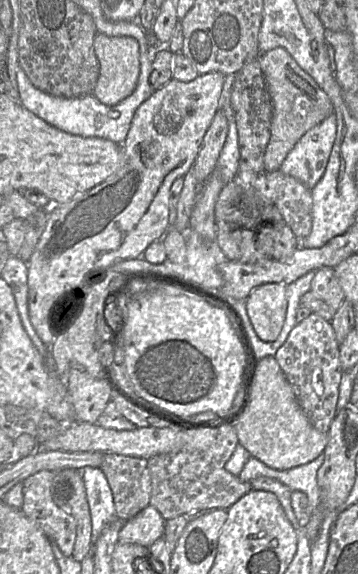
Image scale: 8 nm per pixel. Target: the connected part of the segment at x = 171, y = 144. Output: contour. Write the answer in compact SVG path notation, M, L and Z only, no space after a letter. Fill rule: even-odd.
M210 72L202 75L199 74L198 77L190 82L182 82L172 78L167 84L154 91L151 96L147 100L145 100L136 110L127 137L124 140L123 144L121 144L121 166L105 181L96 185L88 191L76 195L70 201L60 205L51 204L45 230L35 247L33 254L26 262L28 268L29 316L34 329L36 330L38 336L44 344L51 345L56 338L57 333L63 332L70 325L70 323L68 324L69 319L66 319L59 327L59 320L62 321L64 315L52 313L55 313L62 302L69 302L70 309L74 301L74 298L72 296L75 296L75 294L73 293L81 289L82 286L87 282L87 279L89 279L93 274L96 274L99 271L105 271L109 269L114 263L118 261L143 257L144 251L151 243L163 238L168 228L169 196L171 186L177 178L184 177L185 174L194 165L196 157L202 146L205 134L210 127L215 114L219 110L219 100L221 97L225 79L226 76L219 72Z

